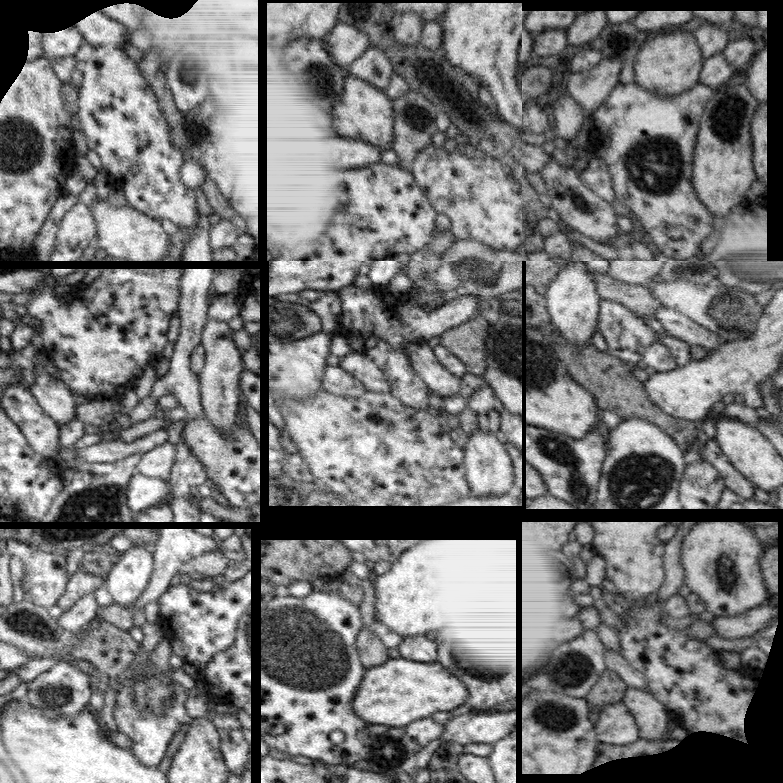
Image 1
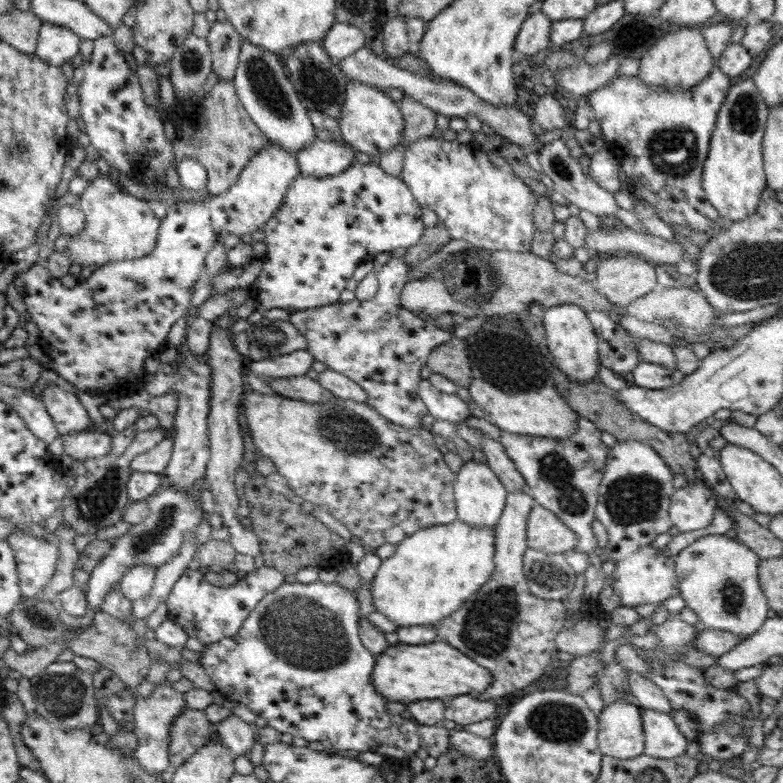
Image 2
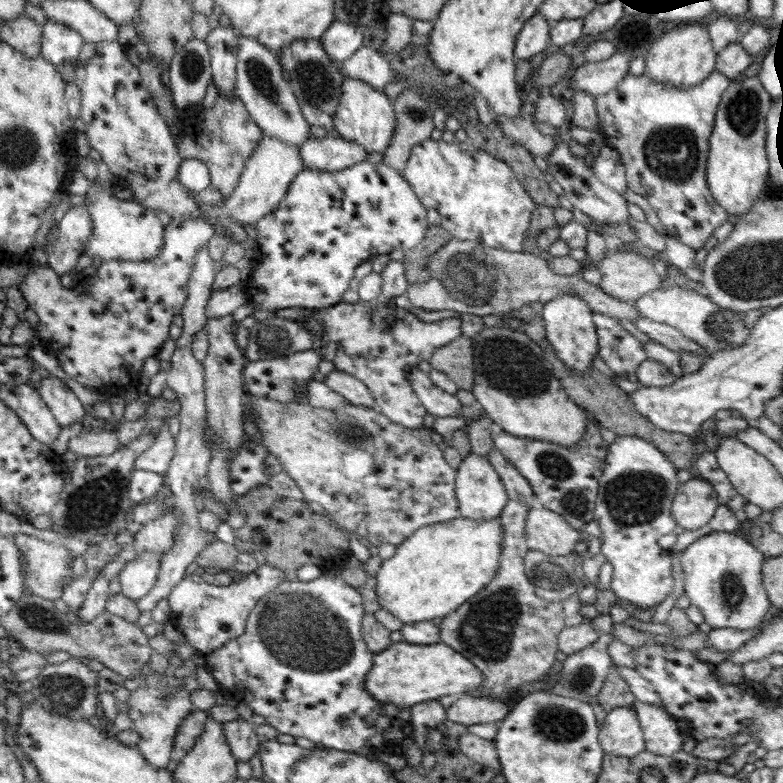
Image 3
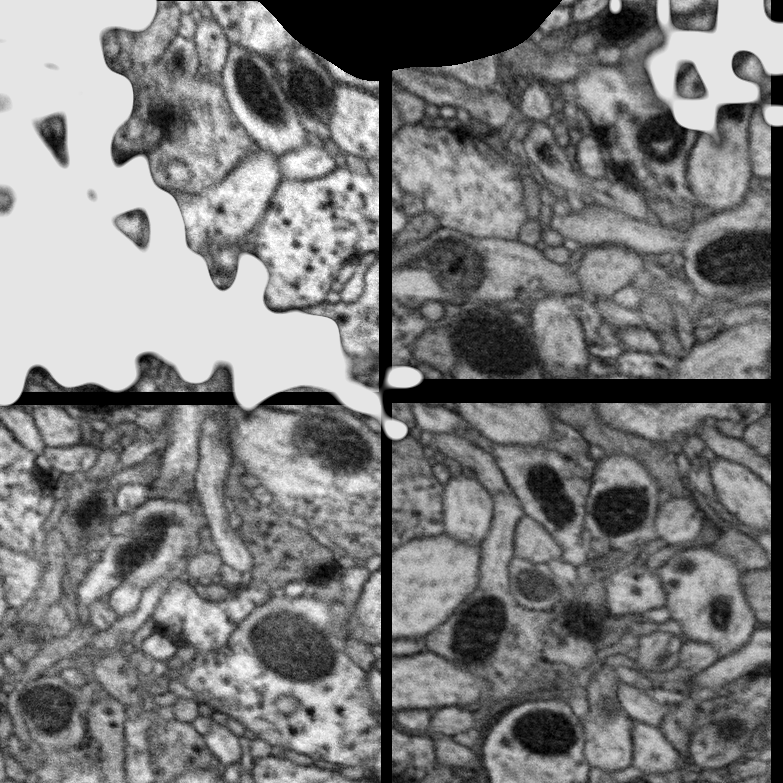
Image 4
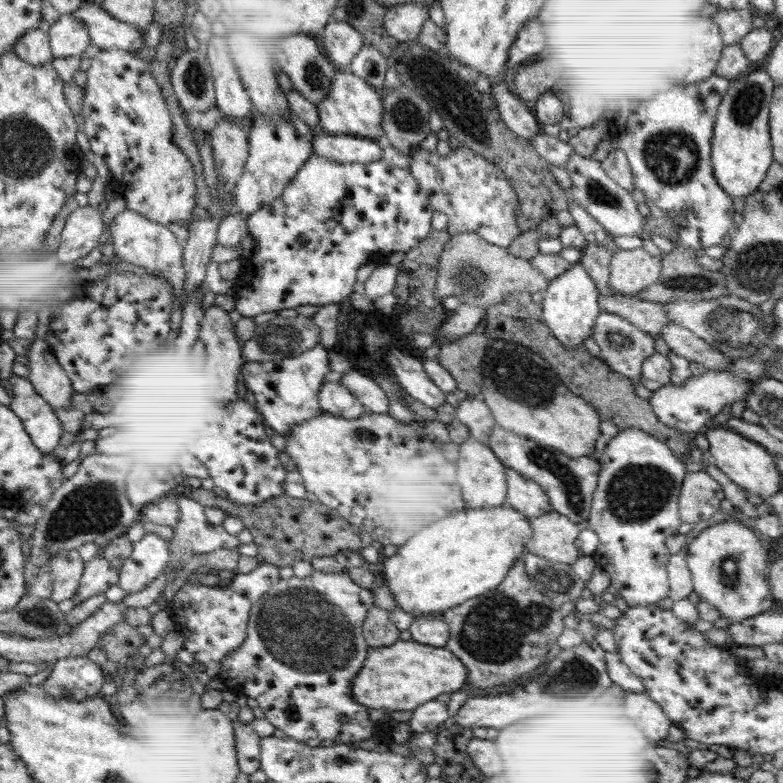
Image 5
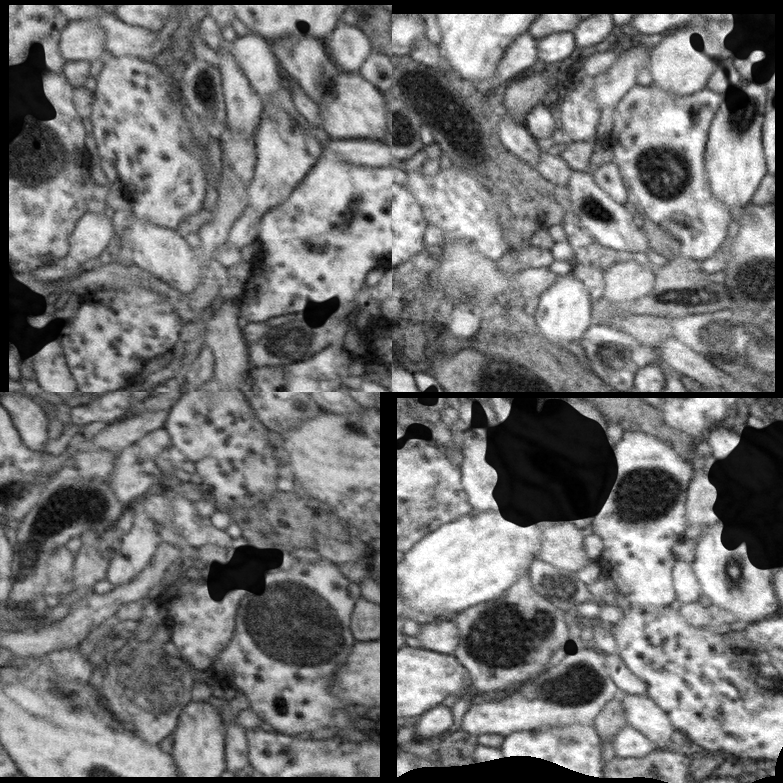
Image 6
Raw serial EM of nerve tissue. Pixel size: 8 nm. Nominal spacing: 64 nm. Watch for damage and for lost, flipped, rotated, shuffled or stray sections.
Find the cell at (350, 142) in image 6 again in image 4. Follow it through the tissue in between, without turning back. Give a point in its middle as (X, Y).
(311, 163)

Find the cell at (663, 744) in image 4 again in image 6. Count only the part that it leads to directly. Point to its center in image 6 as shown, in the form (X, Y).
(642, 714)

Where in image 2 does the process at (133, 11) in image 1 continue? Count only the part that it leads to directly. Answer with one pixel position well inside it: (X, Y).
(112, 1)

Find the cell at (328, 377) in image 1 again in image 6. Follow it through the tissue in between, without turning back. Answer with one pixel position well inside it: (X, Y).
(331, 395)

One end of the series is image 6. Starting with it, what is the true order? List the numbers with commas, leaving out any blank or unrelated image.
6, 5, 1, 3, 2, 4

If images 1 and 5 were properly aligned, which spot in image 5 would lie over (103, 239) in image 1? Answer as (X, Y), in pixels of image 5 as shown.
(106, 240)

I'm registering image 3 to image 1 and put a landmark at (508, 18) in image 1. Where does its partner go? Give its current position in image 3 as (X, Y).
(503, 16)

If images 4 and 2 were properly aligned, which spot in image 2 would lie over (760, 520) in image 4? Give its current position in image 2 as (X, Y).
(772, 509)

